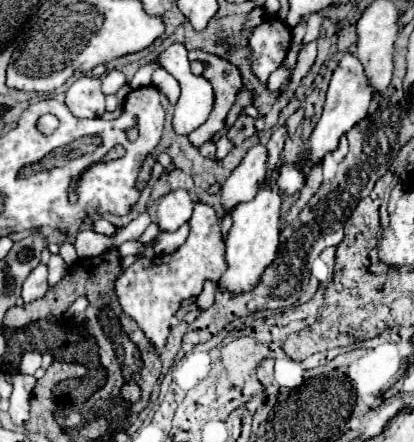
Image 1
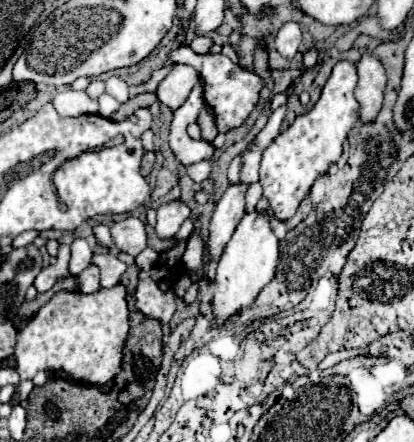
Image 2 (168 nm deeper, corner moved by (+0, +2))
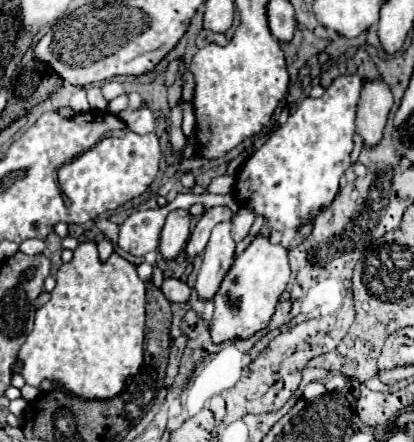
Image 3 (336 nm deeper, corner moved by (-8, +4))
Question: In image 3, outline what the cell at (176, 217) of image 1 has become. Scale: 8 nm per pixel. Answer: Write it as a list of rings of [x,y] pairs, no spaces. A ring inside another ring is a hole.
[[[174,210],[168,214],[160,234],[160,252],[166,260],[174,260],[186,246],[190,236],[190,214],[188,210]]]

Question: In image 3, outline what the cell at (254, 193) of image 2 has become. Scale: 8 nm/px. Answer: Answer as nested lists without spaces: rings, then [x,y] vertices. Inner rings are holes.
[[[242,206],[242,208],[234,214],[232,226],[234,226],[234,238],[236,238],[238,242],[248,236],[248,232],[250,232],[250,228],[252,228],[252,224],[254,224],[254,218],[256,218],[256,216],[254,216],[252,208],[248,208],[248,206]]]

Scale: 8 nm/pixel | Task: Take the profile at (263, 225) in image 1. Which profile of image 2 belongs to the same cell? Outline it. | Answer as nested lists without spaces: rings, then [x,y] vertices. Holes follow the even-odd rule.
[[[258,212],[246,214],[240,220],[232,240],[228,242],[218,262],[218,270],[214,278],[214,298],[212,298],[212,310],[218,326],[222,326],[230,316],[238,314],[242,308],[248,308],[254,304],[260,290],[274,278],[278,258],[280,258],[278,240],[270,230],[268,216]]]

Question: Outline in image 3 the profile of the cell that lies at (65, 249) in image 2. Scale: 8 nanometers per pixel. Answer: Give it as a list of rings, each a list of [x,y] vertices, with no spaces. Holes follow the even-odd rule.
[[[82,242],[74,248],[74,258],[68,262],[68,264],[62,264],[60,270],[56,272],[56,288],[50,292],[50,302],[46,302],[38,312],[36,312],[36,320],[34,320],[34,330],[28,334],[26,342],[22,344],[20,348],[20,354],[18,358],[22,360],[22,376],[26,380],[26,384],[30,386],[38,386],[42,380],[54,380],[58,384],[62,384],[64,388],[68,388],[72,394],[80,396],[80,398],[88,398],[88,400],[106,400],[106,398],[114,398],[116,394],[122,392],[124,384],[126,384],[126,378],[134,376],[140,366],[142,366],[142,350],[144,350],[144,304],[146,304],[146,298],[144,298],[144,282],[138,280],[138,274],[136,274],[136,266],[126,262],[124,258],[120,258],[118,254],[112,254],[108,258],[108,262],[100,262],[98,260],[98,252],[96,252],[96,244],[94,242]]]

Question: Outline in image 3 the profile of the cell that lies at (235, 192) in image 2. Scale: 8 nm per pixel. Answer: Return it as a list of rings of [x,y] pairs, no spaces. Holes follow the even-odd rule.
[[[230,220],[220,222],[214,226],[212,236],[206,244],[204,262],[196,280],[196,292],[200,294],[202,300],[212,298],[216,294],[222,278],[226,276],[226,272],[234,262],[234,256],[236,256],[236,240],[232,234],[232,222]]]

